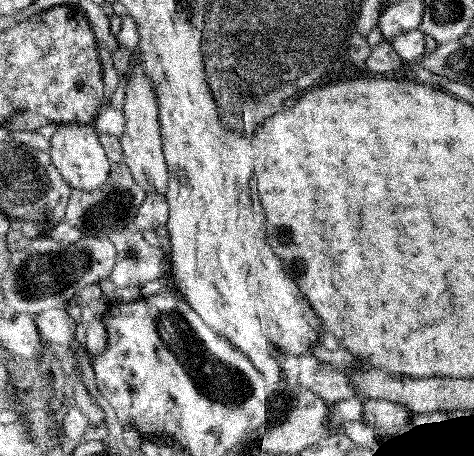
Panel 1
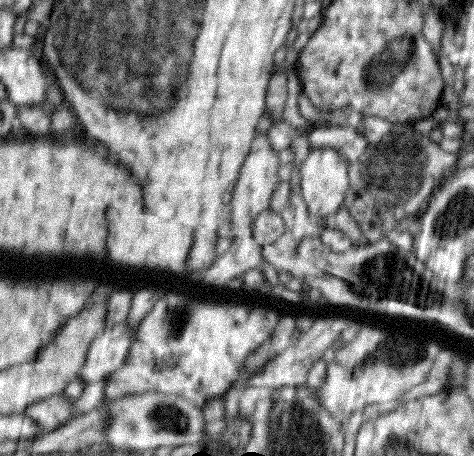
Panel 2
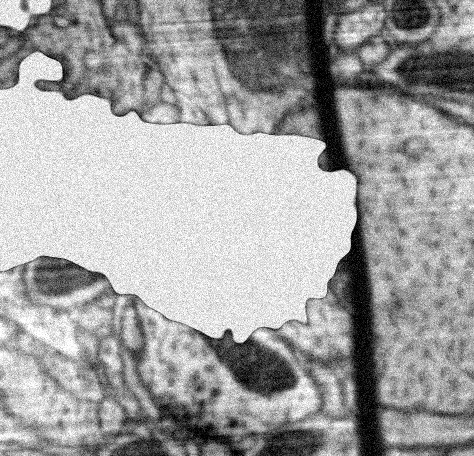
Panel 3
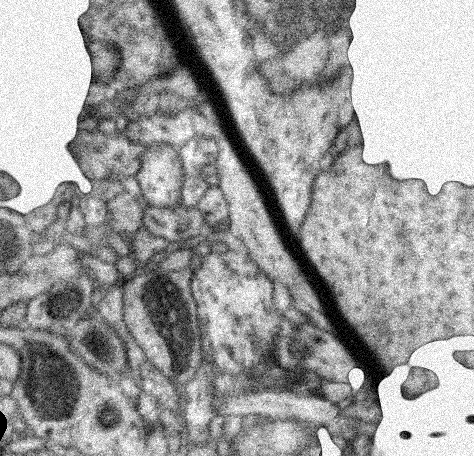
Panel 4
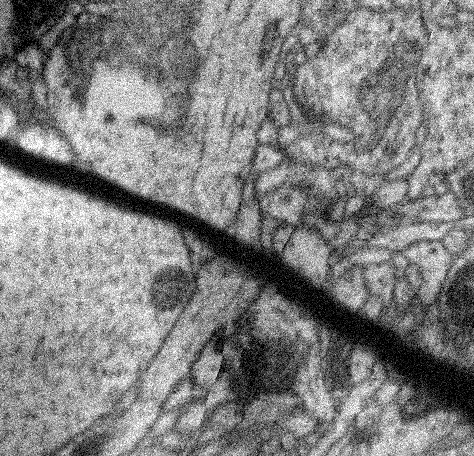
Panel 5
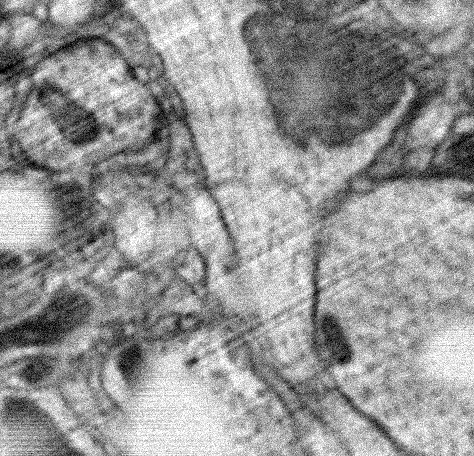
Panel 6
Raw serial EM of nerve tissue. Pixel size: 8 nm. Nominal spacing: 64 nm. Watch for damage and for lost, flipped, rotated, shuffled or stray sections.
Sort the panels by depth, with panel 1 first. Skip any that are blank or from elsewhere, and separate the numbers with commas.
1, 3, 2, 6, 4, 5

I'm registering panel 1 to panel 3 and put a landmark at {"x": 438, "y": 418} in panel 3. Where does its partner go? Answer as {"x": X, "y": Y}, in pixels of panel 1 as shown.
{"x": 452, "y": 385}

